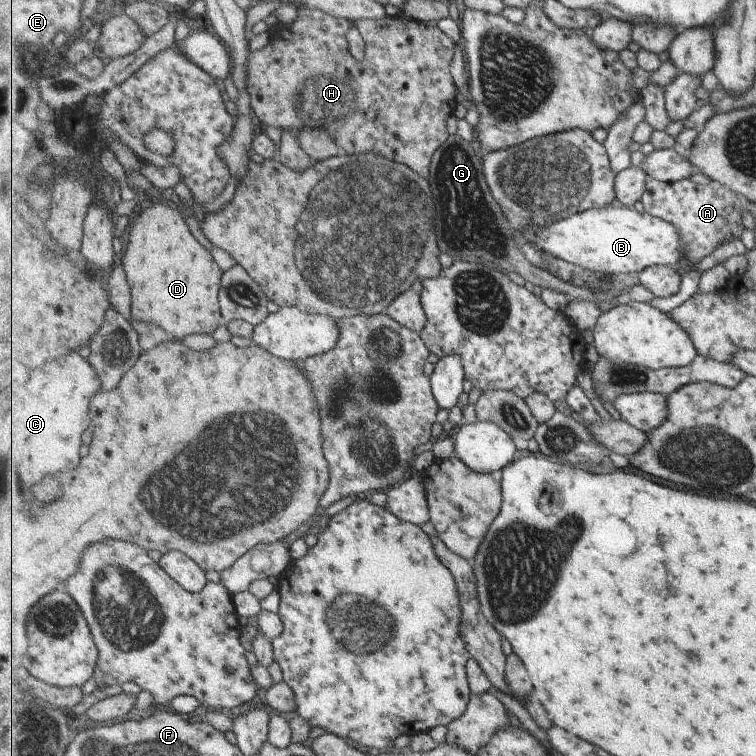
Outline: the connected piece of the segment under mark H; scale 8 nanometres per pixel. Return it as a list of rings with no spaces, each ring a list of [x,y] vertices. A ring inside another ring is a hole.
[[[300,10],[291,26],[278,28],[271,43],[250,53],[247,90],[251,94],[253,111],[262,126],[299,132],[307,126],[325,126],[347,155],[368,151],[383,154],[385,158],[402,162],[427,178],[433,166],[433,155],[450,137],[447,118],[453,116],[455,106],[460,103],[449,70],[456,46],[457,43],[435,24],[418,21],[407,14],[353,23],[319,10]],[[353,24],[365,43],[362,61],[355,60],[349,52],[347,30]]]

